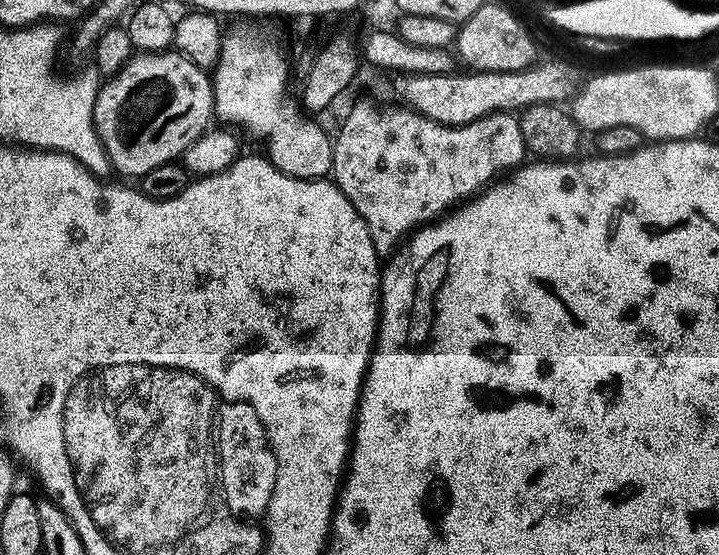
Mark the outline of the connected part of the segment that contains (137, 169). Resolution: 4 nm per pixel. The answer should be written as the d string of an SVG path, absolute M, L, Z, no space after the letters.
M175 50L166 52L142 52L133 54L126 62L126 66L122 66L122 70L118 70L113 76L107 77L107 79L101 83L100 89L98 90L98 98L94 102L94 126L96 127L98 138L102 142L102 146L108 155L109 165L111 165L115 171L117 168L124 176L139 178L150 174L150 170L154 170L154 166L162 166L163 164L179 161L181 157L183 157L186 149L192 145L199 136L203 136L205 132L209 131L210 125L214 120L215 111L216 103L214 102L214 94L212 93L212 81L209 73L205 71L205 69L200 68L194 62L190 62L190 58L181 56L180 53Z

